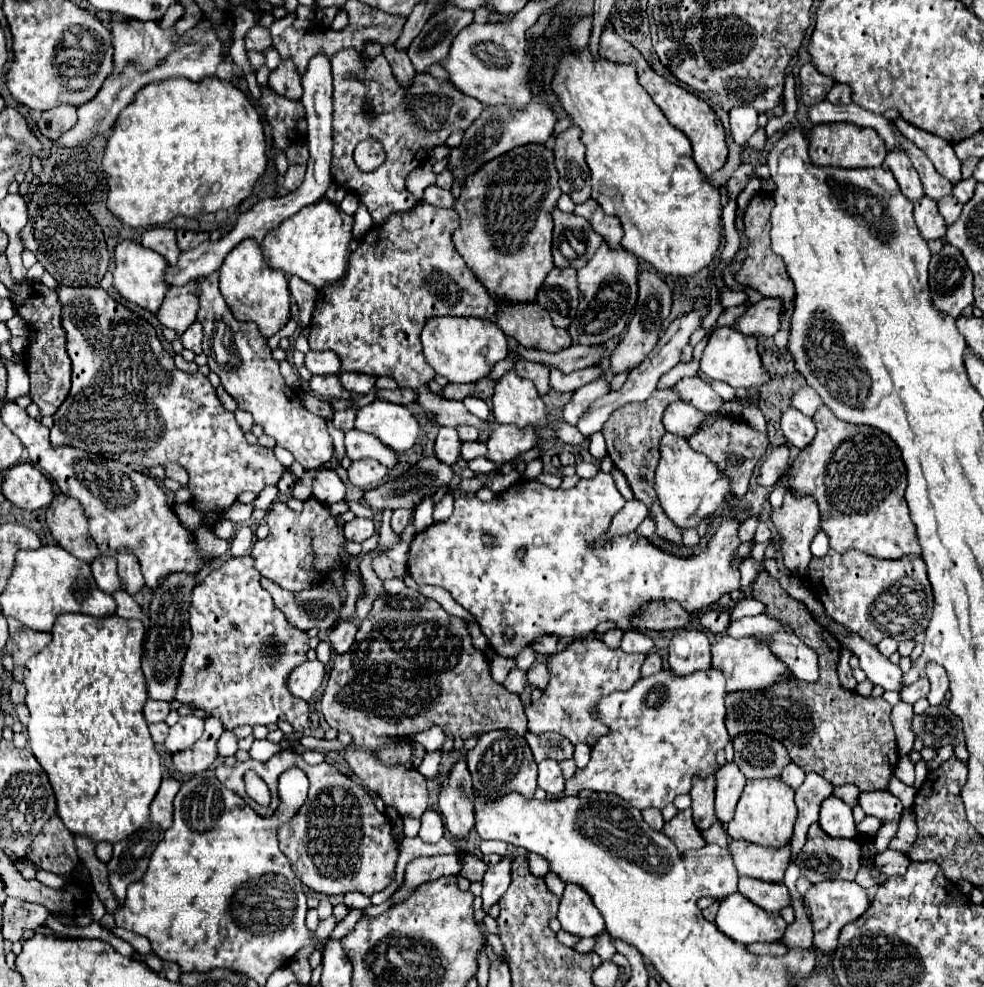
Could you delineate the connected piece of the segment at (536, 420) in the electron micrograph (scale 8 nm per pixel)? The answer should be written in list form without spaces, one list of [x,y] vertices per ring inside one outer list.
[[[508,371],[502,379],[496,381],[492,397],[492,415],[498,423],[516,425],[516,427],[546,427],[548,411],[546,403],[540,399],[532,381],[526,381]]]

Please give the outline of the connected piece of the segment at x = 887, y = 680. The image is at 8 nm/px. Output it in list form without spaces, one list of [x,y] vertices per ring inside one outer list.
[[[850,631],[846,637],[838,637],[838,639],[852,655],[858,657],[860,669],[866,673],[866,677],[874,685],[900,691],[900,679],[902,679],[900,667],[892,665],[882,653],[878,653],[876,645],[870,645],[866,639],[862,639],[854,631]]]

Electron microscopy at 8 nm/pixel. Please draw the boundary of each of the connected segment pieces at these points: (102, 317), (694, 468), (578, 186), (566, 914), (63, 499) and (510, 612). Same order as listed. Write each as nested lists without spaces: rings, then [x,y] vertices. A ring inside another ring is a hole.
[[[58,285],[56,289],[58,293],[58,301],[62,305],[62,325],[64,325],[64,331],[66,331],[66,339],[68,339],[68,355],[72,359],[72,389],[70,389],[70,395],[66,397],[66,401],[62,403],[62,407],[54,413],[54,425],[50,429],[50,443],[54,447],[58,445],[70,445],[70,447],[76,447],[76,449],[84,449],[88,453],[96,453],[96,455],[102,455],[106,459],[114,459],[114,461],[122,461],[122,463],[128,463],[136,469],[142,469],[142,467],[152,467],[152,465],[166,465],[166,463],[178,463],[182,465],[188,475],[190,475],[190,491],[192,491],[192,497],[194,497],[194,507],[200,511],[202,515],[202,521],[206,525],[214,525],[218,519],[214,517],[214,511],[218,509],[228,509],[236,497],[244,491],[252,491],[252,493],[260,493],[264,487],[268,485],[276,485],[282,475],[286,473],[286,467],[274,457],[274,451],[272,449],[266,449],[262,445],[250,445],[246,439],[244,439],[244,431],[240,429],[240,425],[236,423],[234,419],[234,413],[230,413],[228,409],[222,407],[220,399],[216,397],[216,391],[214,387],[210,385],[208,377],[202,375],[200,371],[198,373],[184,373],[180,371],[176,365],[174,365],[174,359],[172,355],[168,355],[162,347],[162,343],[158,341],[158,335],[156,335],[156,329],[142,317],[138,317],[136,313],[132,313],[128,307],[124,307],[122,303],[118,303],[116,299],[112,299],[104,289],[100,287],[66,287],[66,285]]]
[[[666,433],[660,441],[660,461],[654,475],[654,489],[664,513],[678,529],[696,529],[700,521],[712,517],[720,509],[726,491],[730,491],[730,481],[726,481],[724,473],[718,471],[706,455],[690,449],[684,437]]]
[[[572,125],[556,137],[554,155],[556,155],[556,169],[560,173],[562,193],[566,193],[574,201],[574,205],[586,203],[590,199],[592,187],[578,127]]]
[[[566,885],[564,895],[560,899],[558,921],[562,923],[564,931],[580,939],[596,937],[604,931],[602,915],[590,901],[590,895],[586,895],[586,891],[582,891],[582,887],[578,885]]]
[[[56,493],[54,501],[46,509],[46,523],[56,543],[66,547],[74,557],[90,563],[100,555],[94,539],[88,533],[88,521],[82,505],[76,499]]]
[[[598,471],[594,479],[580,479],[566,491],[550,489],[536,479],[518,481],[492,501],[480,501],[478,497],[454,501],[454,513],[446,521],[434,523],[414,537],[408,555],[408,573],[418,585],[436,585],[446,589],[468,613],[474,615],[490,647],[504,659],[516,659],[524,647],[542,635],[586,637],[602,621],[614,621],[622,631],[630,631],[630,613],[652,599],[672,599],[694,613],[714,605],[724,593],[740,587],[740,561],[734,565],[730,563],[734,549],[740,545],[738,521],[724,519],[708,547],[698,557],[690,559],[672,557],[636,533],[612,537],[602,547],[594,549],[592,545],[608,531],[612,517],[622,507],[624,497],[618,493],[610,473]],[[486,533],[494,537],[492,545],[482,543],[482,535]],[[522,547],[526,553],[518,559],[518,549]],[[508,625],[516,631],[516,639],[512,643],[502,637]]]

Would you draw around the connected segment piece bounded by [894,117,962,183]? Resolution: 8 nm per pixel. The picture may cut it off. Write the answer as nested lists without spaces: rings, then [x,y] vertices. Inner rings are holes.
[[[898,117],[894,121],[894,125],[904,137],[908,137],[916,147],[920,147],[928,155],[928,159],[932,161],[932,165],[936,167],[936,171],[942,177],[946,177],[950,183],[958,183],[962,179],[960,177],[960,159],[956,157],[950,143],[946,143],[944,139],[910,125],[902,117]]]

